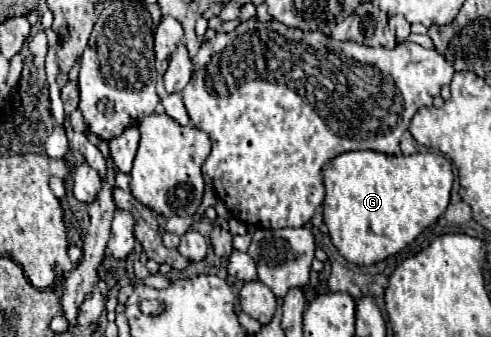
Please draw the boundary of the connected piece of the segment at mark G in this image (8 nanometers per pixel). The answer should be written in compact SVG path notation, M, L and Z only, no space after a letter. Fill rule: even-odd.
M374 150L344 152L330 160L324 170L324 224L338 252L352 264L370 266L386 260L416 240L430 224L434 224L450 202L450 190L454 184L452 164L442 154L414 154L414 156L388 156Z

